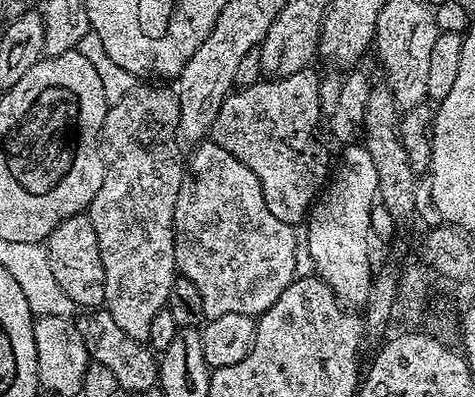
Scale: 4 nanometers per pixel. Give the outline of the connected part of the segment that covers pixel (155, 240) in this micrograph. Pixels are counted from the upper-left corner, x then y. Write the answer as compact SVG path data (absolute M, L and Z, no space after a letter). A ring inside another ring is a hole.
M136 85L117 105L107 108L103 122L101 150L103 180L97 197L85 214L93 221L97 233L97 249L101 249L101 265L105 265L105 310L129 337L146 341L153 317L167 306L170 290L177 276L175 265L175 206L177 193L185 178L185 155L179 152L179 96L170 86Z

